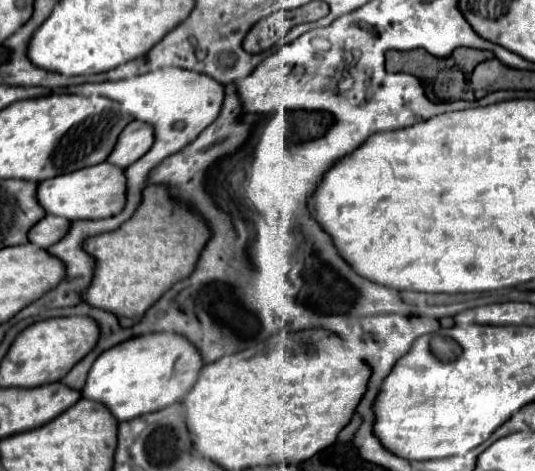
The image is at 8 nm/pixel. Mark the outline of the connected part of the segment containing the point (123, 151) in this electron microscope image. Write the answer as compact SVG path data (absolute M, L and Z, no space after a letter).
M133 121L119 133L113 151L105 161L115 167L129 167L129 163L135 163L139 157L143 157L151 145L153 129L147 123Z

